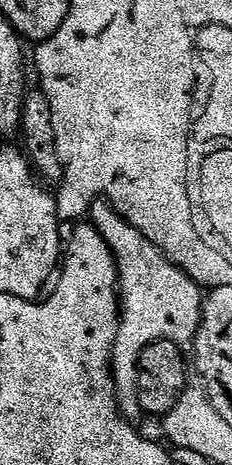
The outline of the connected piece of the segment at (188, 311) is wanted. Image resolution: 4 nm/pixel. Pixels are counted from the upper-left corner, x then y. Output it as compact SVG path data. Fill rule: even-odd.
M100 201L89 212L90 226L97 228L105 237L105 241L119 262L119 287L121 290L121 324L119 340L115 342L113 374L116 384L127 391L134 392L137 387L137 364L144 347L153 343L169 341L180 345L194 344L199 324L203 321L204 288L190 279L180 267L173 264L163 255L163 251L138 231L132 223L115 207L106 201Z

